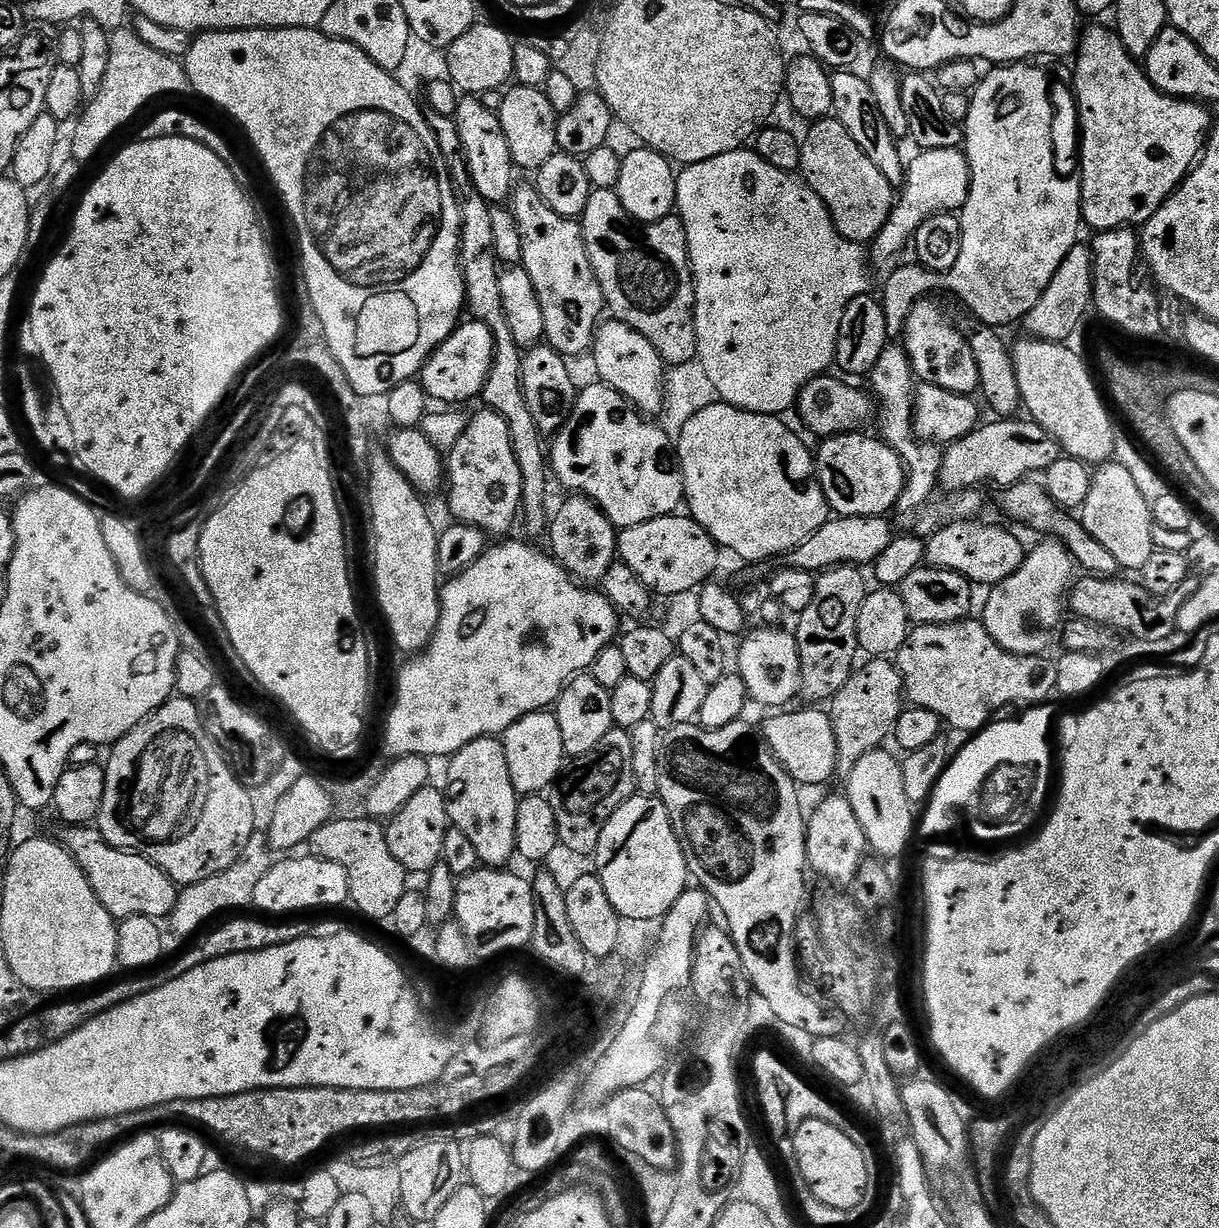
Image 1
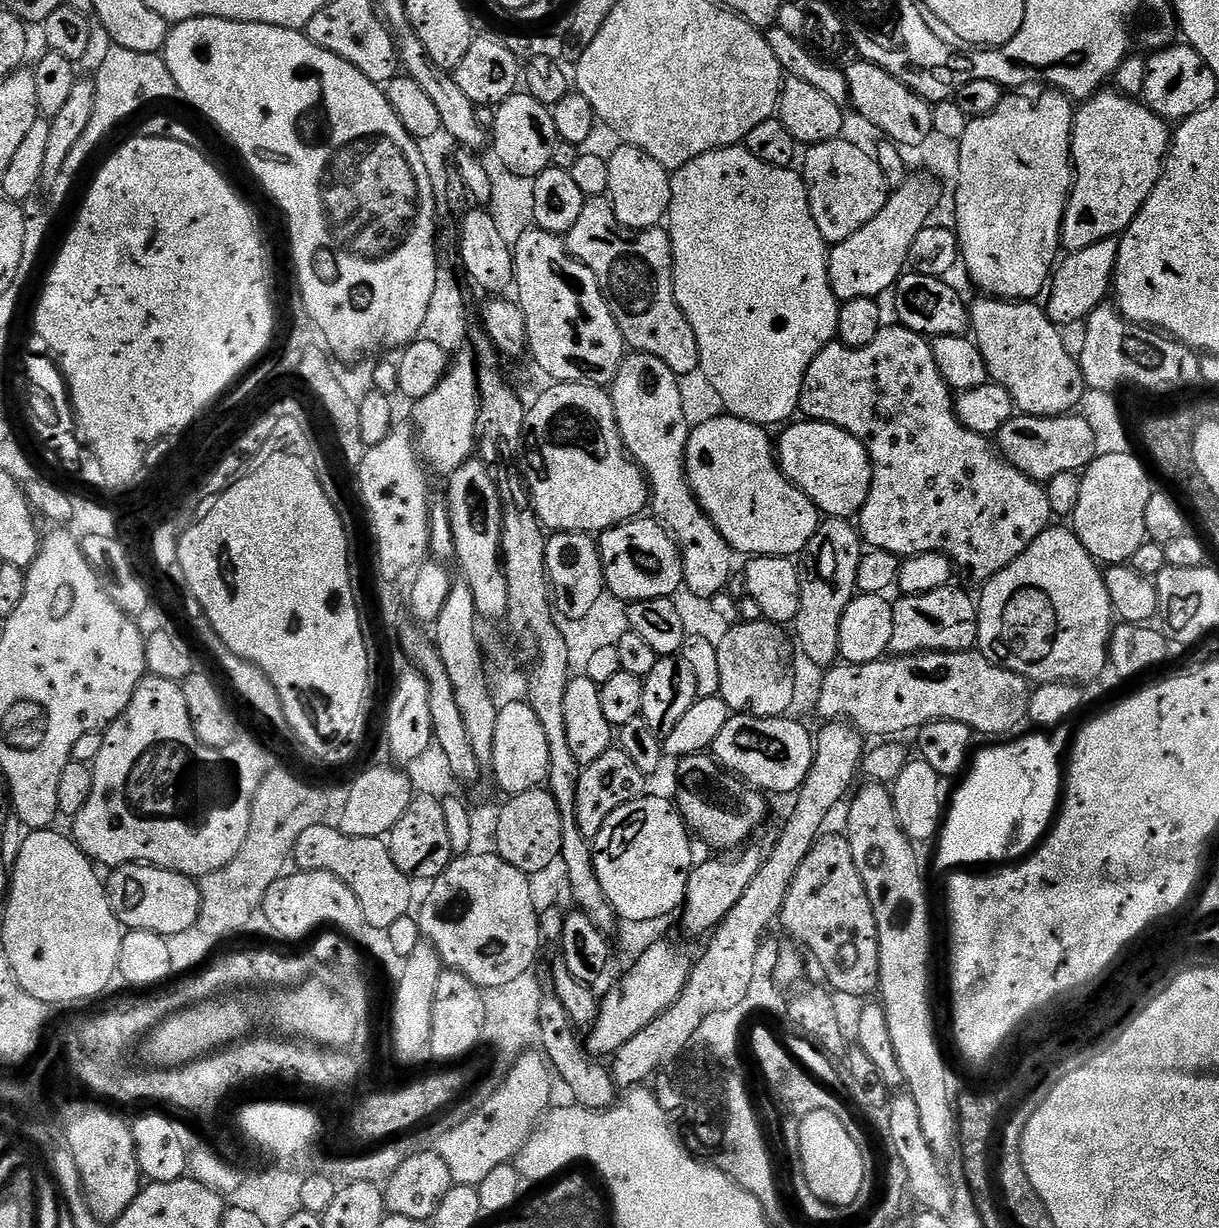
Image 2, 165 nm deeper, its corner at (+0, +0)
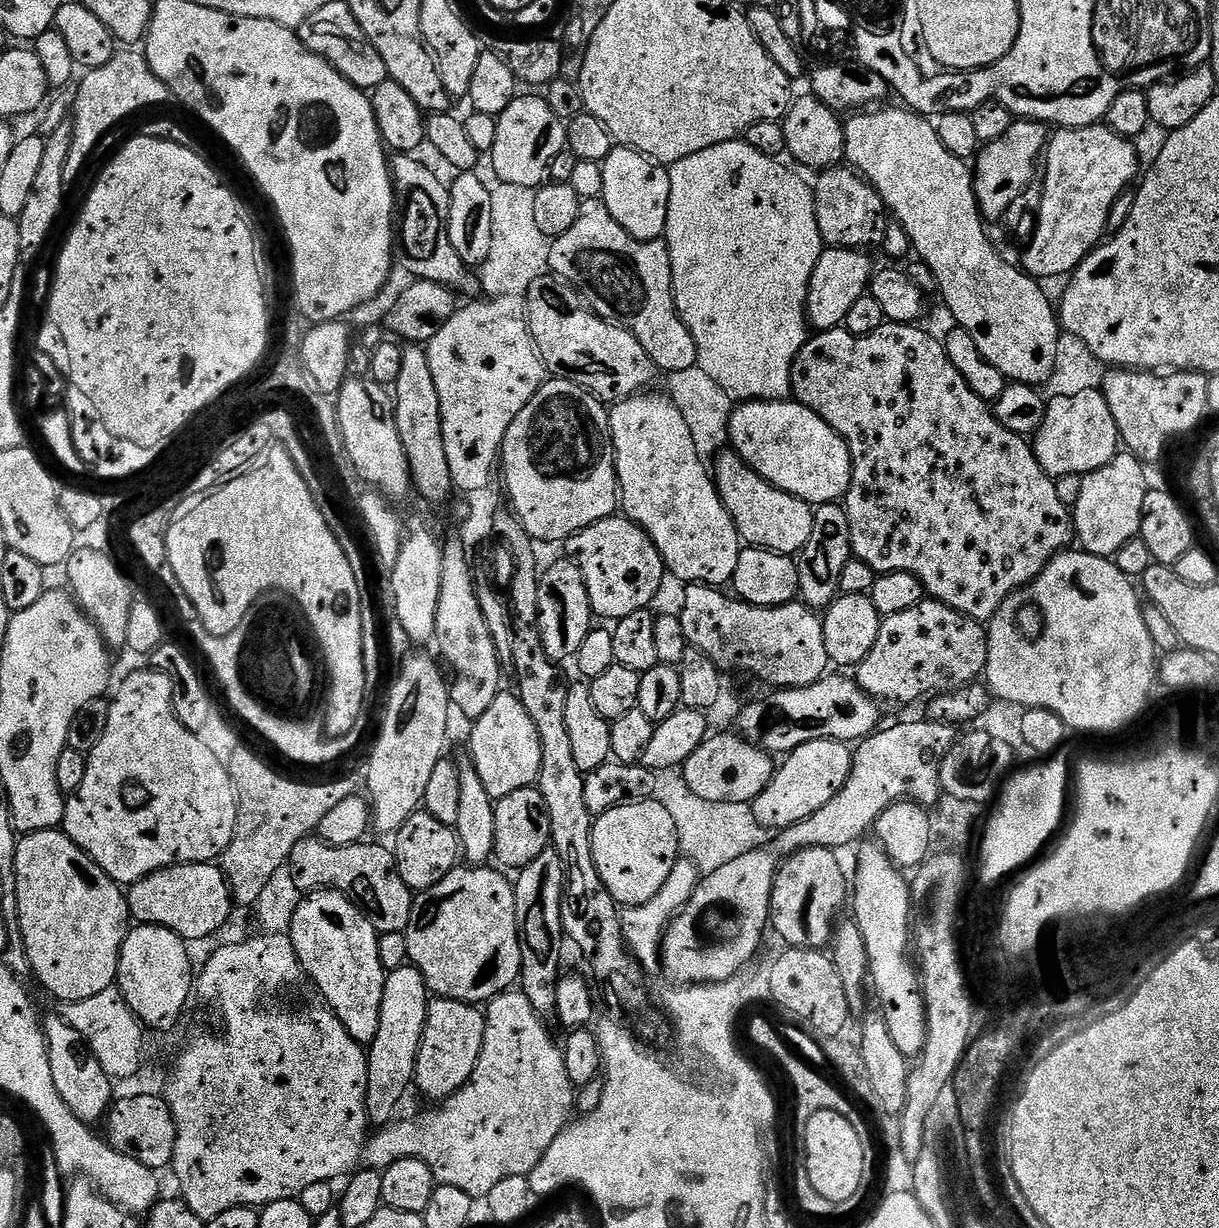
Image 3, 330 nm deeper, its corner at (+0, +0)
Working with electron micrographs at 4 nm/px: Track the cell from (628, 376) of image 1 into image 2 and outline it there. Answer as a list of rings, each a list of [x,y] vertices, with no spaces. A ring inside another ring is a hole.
[[[635,350],[625,355],[610,385],[610,395],[620,436],[629,456],[639,464],[650,485],[650,508],[672,533],[684,558],[684,584],[694,594],[714,597],[723,593],[732,576],[732,547],[710,522],[688,484],[684,455],[690,427],[682,406],[680,381],[662,362]]]

